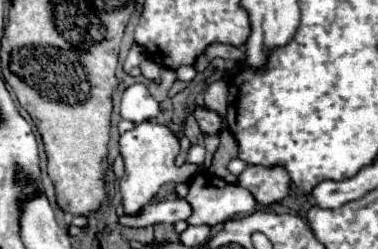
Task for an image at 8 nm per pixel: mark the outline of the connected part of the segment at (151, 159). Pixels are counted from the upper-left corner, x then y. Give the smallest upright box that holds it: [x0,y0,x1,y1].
[119,122,189,214]

